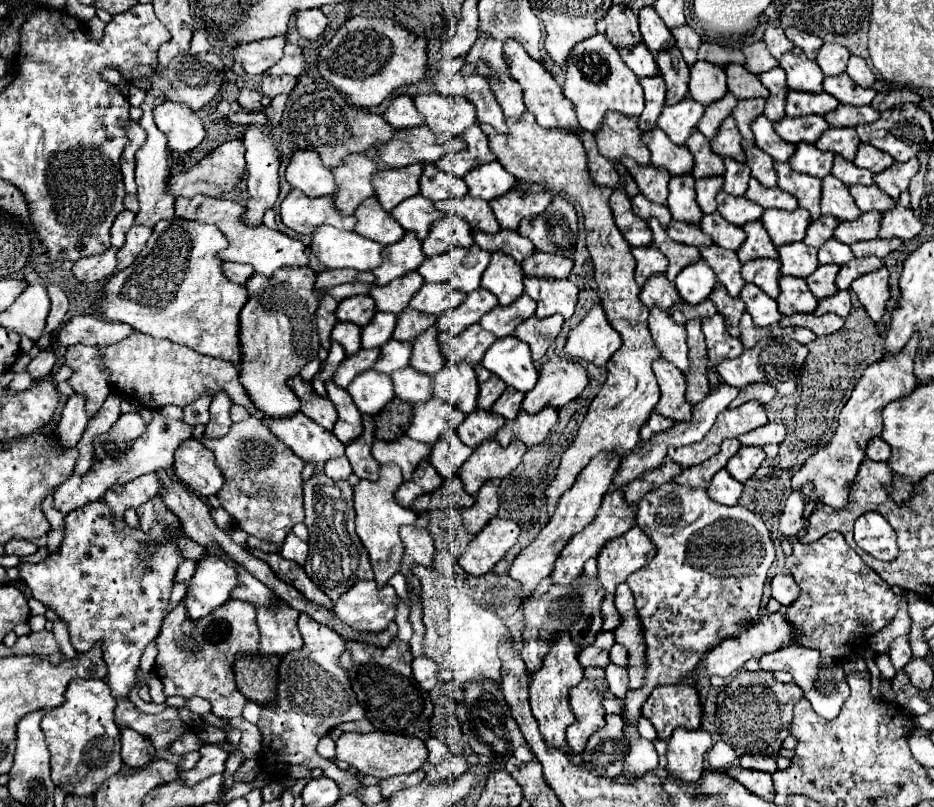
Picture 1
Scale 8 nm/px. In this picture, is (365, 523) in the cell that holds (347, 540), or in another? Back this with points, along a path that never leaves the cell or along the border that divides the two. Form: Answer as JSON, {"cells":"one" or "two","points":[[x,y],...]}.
{"cells":"two","points":[[353,488],[355,533],[360,537],[364,548],[368,551],[369,561],[373,570],[373,579]]}

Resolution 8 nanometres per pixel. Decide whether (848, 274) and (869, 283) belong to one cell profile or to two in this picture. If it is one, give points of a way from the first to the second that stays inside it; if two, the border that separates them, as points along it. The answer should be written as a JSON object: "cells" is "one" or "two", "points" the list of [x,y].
{"cells":"two","points":[[851,289],[852,282],[860,279],[860,276],[870,272],[877,272],[880,268],[885,267]]}

